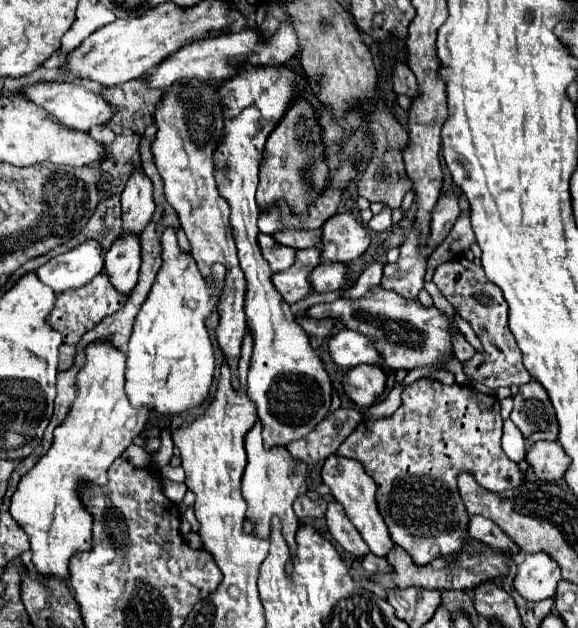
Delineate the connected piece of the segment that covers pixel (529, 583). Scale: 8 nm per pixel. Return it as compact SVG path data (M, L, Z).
M526 554L524 560L518 564L514 588L522 598L538 602L552 598L560 580L562 576L558 564L548 554Z

